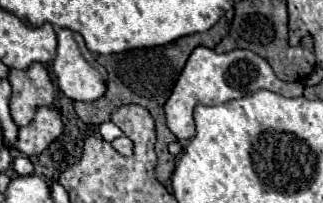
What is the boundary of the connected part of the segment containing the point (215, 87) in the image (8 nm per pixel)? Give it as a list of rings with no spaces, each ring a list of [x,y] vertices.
[[[197,46],[191,52],[171,96],[165,102],[167,126],[177,136],[179,142],[187,142],[195,136],[195,122],[193,122],[195,104],[223,104],[227,100],[243,98],[245,94],[253,94],[257,90],[271,90],[281,96],[295,98],[295,96],[303,94],[303,84],[301,82],[281,82],[273,74],[271,66],[251,50],[231,50],[225,54],[217,54],[211,48]]]

